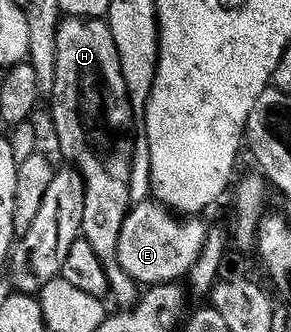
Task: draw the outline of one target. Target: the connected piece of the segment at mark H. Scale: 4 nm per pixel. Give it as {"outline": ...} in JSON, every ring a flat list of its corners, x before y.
{"outline":[[67,17,60,20,59,34,57,35,57,75,55,76,55,92,53,94,55,100,55,137,59,140,59,149,68,157,70,164,78,169,80,175,83,177,83,182,87,188,87,195,85,199,85,219,83,220,82,236,89,243,89,247,93,247,93,251,97,251,97,257,105,267,106,275,109,278,111,287,110,296,115,297,115,301,119,304,120,310,126,311,134,308,138,304,141,296,141,289,138,283,121,269,118,263,118,243,121,237,122,225,126,221,126,217,131,213,133,202,131,200,131,176,133,175,133,159,135,158,135,138,137,130,135,130,135,113,137,113,136,106,131,103,131,93,127,90,127,75,125,66,119,52,117,51,117,43,113,39,113,31,110,24,106,20,96,19,94,17]]}

